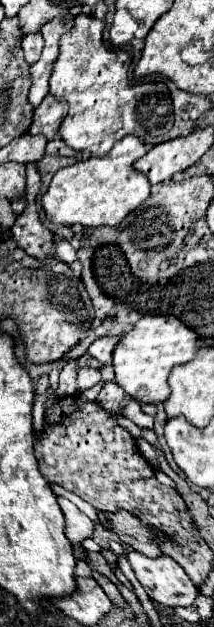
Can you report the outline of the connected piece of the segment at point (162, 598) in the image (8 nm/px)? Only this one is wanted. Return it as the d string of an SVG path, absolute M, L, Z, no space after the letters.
M130 551L126 557L152 601L174 609L188 607L198 597L198 587L172 557L160 555L150 559L136 551Z

